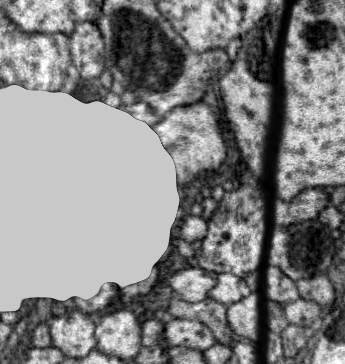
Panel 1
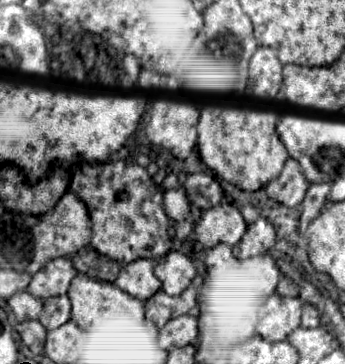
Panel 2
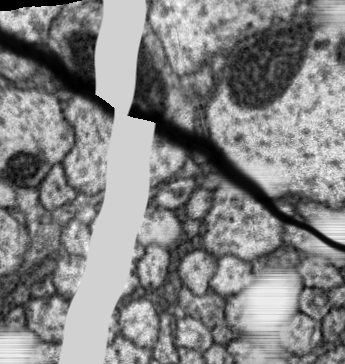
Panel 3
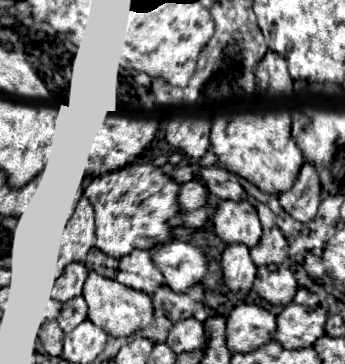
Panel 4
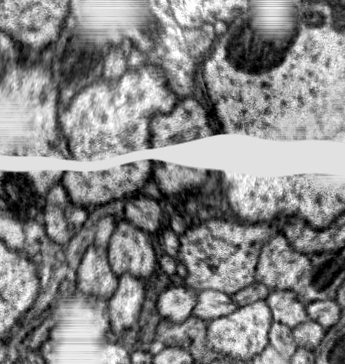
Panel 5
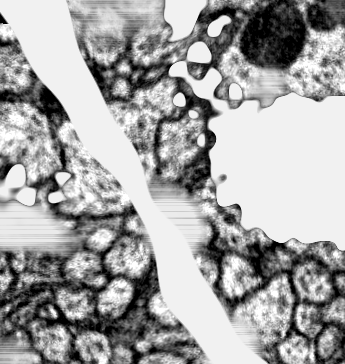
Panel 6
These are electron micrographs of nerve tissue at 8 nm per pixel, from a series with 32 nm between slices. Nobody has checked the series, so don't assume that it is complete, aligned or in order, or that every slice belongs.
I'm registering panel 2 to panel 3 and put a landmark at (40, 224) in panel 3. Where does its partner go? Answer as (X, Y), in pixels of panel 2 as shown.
(298, 221)

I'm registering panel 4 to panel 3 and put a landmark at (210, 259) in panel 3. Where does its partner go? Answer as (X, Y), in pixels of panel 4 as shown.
(161, 253)

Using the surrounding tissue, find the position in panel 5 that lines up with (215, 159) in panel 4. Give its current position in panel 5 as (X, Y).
(148, 187)

